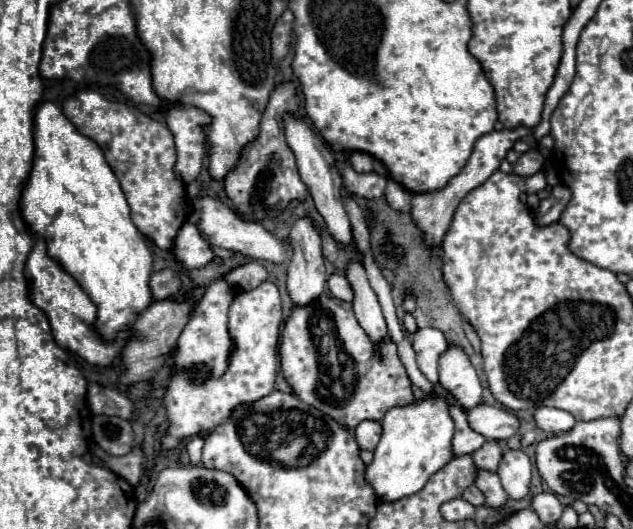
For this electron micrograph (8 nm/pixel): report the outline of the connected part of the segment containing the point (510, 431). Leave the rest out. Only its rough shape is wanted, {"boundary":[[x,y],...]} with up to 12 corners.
{"boundary":[[487,404],[467,410],[467,422],[487,440],[519,430],[511,412]]}

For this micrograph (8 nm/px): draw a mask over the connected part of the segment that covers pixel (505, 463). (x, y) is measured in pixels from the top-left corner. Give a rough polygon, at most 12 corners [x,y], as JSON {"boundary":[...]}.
{"boundary":[[523,450],[503,454],[497,470],[505,492],[531,492],[531,460]]}

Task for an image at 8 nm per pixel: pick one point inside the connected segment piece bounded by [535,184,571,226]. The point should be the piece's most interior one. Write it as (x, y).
(550, 209)

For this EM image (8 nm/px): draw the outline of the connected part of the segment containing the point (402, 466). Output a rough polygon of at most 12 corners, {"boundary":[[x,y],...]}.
{"boundary":[[447,398],[397,406],[365,482],[377,500],[417,494],[453,458]]}

